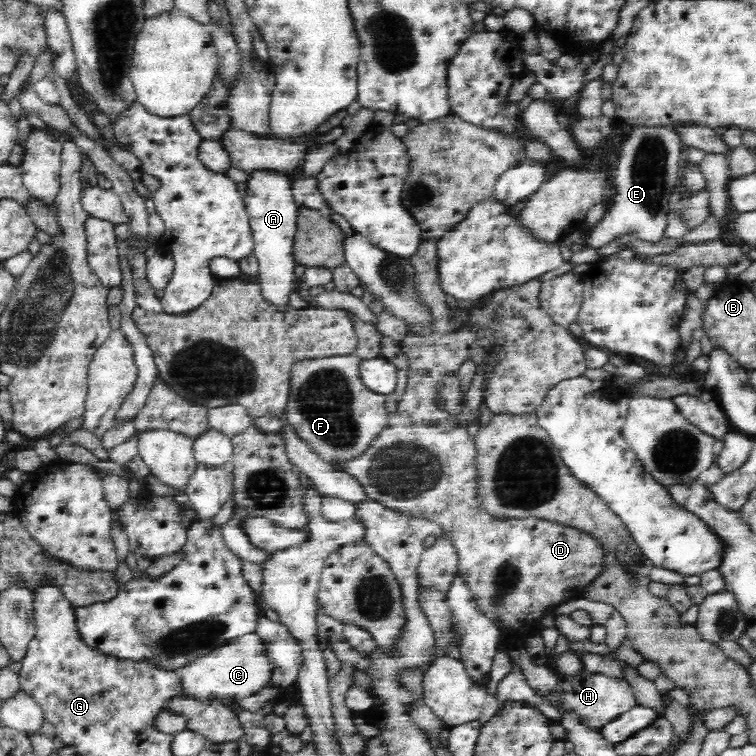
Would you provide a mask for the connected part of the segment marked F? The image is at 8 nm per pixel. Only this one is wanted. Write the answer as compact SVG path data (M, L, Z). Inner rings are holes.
M346 353L342 356L327 356L319 359L306 359L294 364L292 380L290 380L290 394L285 408L287 421L295 426L295 431L302 441L308 444L314 455L322 461L338 467L342 463L358 458L367 451L373 440L388 426L390 413L384 409L386 395L368 390L360 377L360 366L364 358L355 353Z

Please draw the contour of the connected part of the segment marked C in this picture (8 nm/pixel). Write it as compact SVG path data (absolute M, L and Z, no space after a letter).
M251 632L228 640L225 644L206 652L183 666L181 681L185 696L196 700L231 702L248 698L269 686L272 676L272 663L266 656L266 645Z

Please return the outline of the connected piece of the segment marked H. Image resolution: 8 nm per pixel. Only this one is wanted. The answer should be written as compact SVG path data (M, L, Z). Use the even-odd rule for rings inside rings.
M586 670L574 676L559 676L555 688L556 699L560 703L560 711L574 713L579 723L590 729L599 730L612 720L628 712L638 705L633 690L623 678L612 678L600 673L588 673Z

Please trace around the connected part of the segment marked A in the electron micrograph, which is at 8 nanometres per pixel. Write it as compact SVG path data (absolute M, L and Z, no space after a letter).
M274 171L251 172L243 198L253 239L253 256L259 263L258 283L262 297L278 307L290 306L289 296L295 282L294 238L297 232L299 205L293 197L291 179Z

